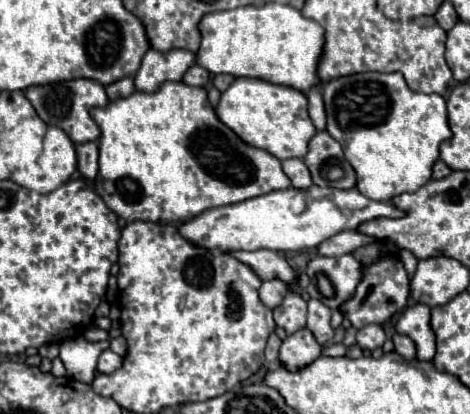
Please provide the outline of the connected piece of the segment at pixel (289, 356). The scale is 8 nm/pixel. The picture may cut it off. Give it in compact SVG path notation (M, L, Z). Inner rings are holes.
M302 329L288 335L280 347L280 363L286 365L288 371L300 371L322 355L312 331Z

